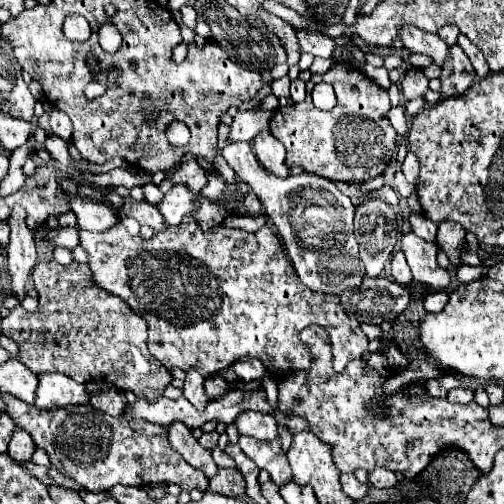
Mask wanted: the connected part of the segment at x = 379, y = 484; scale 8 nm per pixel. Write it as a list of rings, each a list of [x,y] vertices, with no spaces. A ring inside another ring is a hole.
[[[384,467],[380,469],[374,469],[370,473],[370,483],[376,487],[376,489],[394,489],[398,485],[398,479],[392,471],[386,471]]]

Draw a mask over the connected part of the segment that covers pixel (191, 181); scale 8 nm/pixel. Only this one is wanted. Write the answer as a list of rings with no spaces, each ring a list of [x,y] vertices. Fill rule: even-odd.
[[[186,159],[182,161],[180,169],[174,173],[174,179],[178,183],[188,185],[190,191],[200,193],[200,189],[206,185],[206,171],[194,159]]]

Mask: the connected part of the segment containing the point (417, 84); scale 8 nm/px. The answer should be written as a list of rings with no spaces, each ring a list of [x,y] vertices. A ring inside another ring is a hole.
[[[410,65],[404,79],[402,79],[402,95],[404,99],[416,99],[422,97],[428,91],[428,77],[424,75],[424,67]]]

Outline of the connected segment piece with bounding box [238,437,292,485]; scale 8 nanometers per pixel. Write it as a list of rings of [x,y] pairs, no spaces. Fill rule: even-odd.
[[[240,437],[240,447],[242,451],[260,467],[266,469],[272,477],[272,481],[276,485],[286,485],[288,481],[292,481],[292,471],[286,459],[286,453],[280,447],[280,439],[274,441],[258,441],[258,439],[250,439],[250,437]]]

